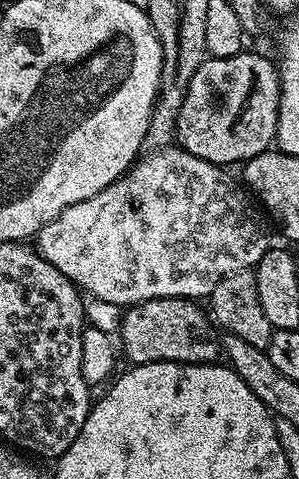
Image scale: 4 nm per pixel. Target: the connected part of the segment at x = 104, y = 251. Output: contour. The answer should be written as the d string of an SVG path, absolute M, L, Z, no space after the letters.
M179 148L157 150L147 156L149 158L141 157L133 165L132 169L122 175L118 181L111 182L106 188L102 188L102 192L92 196L90 200L84 200L70 208L66 208L66 212L58 215L49 226L42 227L40 233L35 235L34 238L35 245L38 247L41 256L50 264L54 264L54 268L58 268L58 272L62 272L71 282L76 283L77 287L85 295L93 294L98 301L105 302L108 306L120 306L119 308L139 306L142 302L158 300L159 298L207 299L212 295L214 288L223 278L229 278L231 274L237 274L243 270L252 270L259 264L262 256L266 256L266 252L270 248L268 230L264 227L263 220L260 219L261 211L259 209L256 211L248 203L249 195L243 189L240 191L224 175L227 173L221 167L215 166L213 162L202 160L198 156L194 156L190 152Z

